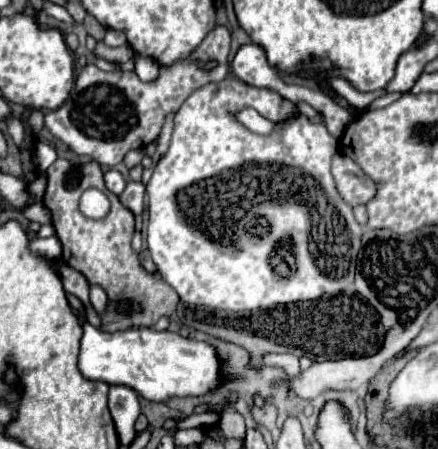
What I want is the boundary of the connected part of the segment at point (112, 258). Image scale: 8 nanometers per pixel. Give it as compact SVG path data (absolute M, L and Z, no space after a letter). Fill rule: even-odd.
M56 159L46 171L46 177L48 177L48 189L44 203L52 211L52 223L56 227L56 235L64 245L64 253L62 253L64 261L76 271L80 271L90 285L100 285L110 299L108 301L110 307L102 315L102 329L116 331L126 327L154 327L160 317L172 315L180 301L178 293L168 283L162 283L158 271L148 273L140 265L138 253L130 247L130 239L134 235L134 215L120 203L120 199L114 193L110 193L104 187L100 163L88 161L84 165L74 165L68 159ZM74 167L80 169L80 181L76 185L66 183L66 177ZM90 187L100 189L110 199L112 209L104 219L88 219L78 209L80 195ZM120 297L126 299L130 305L140 305L140 309L128 307L124 311L118 311Z

